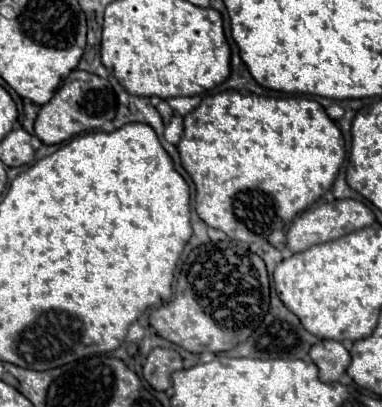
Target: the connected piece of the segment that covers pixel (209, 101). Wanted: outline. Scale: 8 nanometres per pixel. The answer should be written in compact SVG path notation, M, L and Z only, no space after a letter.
M225 90L225 92L219 92L219 94L203 96L203 102L193 112L189 112L183 120L185 120L183 122L183 136L181 136L181 142L177 144L177 150L179 150L179 156L181 156L181 164L189 172L189 176L195 184L195 190L197 190L195 210L199 214L199 218L207 226L225 232L229 238L237 238L237 240L247 242L247 244L267 238L273 230L285 230L289 226L289 222L299 212L303 212L307 206L311 206L317 198L321 198L333 186L333 182L337 178L337 172L339 172L339 166L345 160L345 142L343 142L343 136L341 136L337 124L325 114L325 110L319 102L309 100L309 98L271 98L271 96L239 94L235 90Z

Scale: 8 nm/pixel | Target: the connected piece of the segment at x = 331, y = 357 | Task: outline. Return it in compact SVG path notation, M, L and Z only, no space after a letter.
M321 340L313 344L313 348L309 350L309 358L319 368L319 378L323 382L337 382L351 362L347 348L335 340Z

